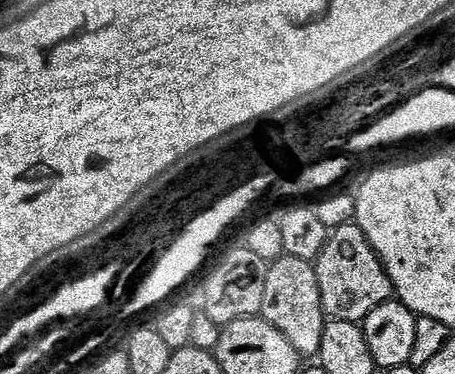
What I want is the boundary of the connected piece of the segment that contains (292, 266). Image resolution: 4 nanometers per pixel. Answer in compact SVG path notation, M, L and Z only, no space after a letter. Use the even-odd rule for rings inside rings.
M283 254L281 259L273 260L267 266L261 318L266 319L268 325L280 329L280 333L284 333L284 337L292 343L292 349L296 349L299 355L317 356L328 316L322 309L320 281L316 281L314 263Z

